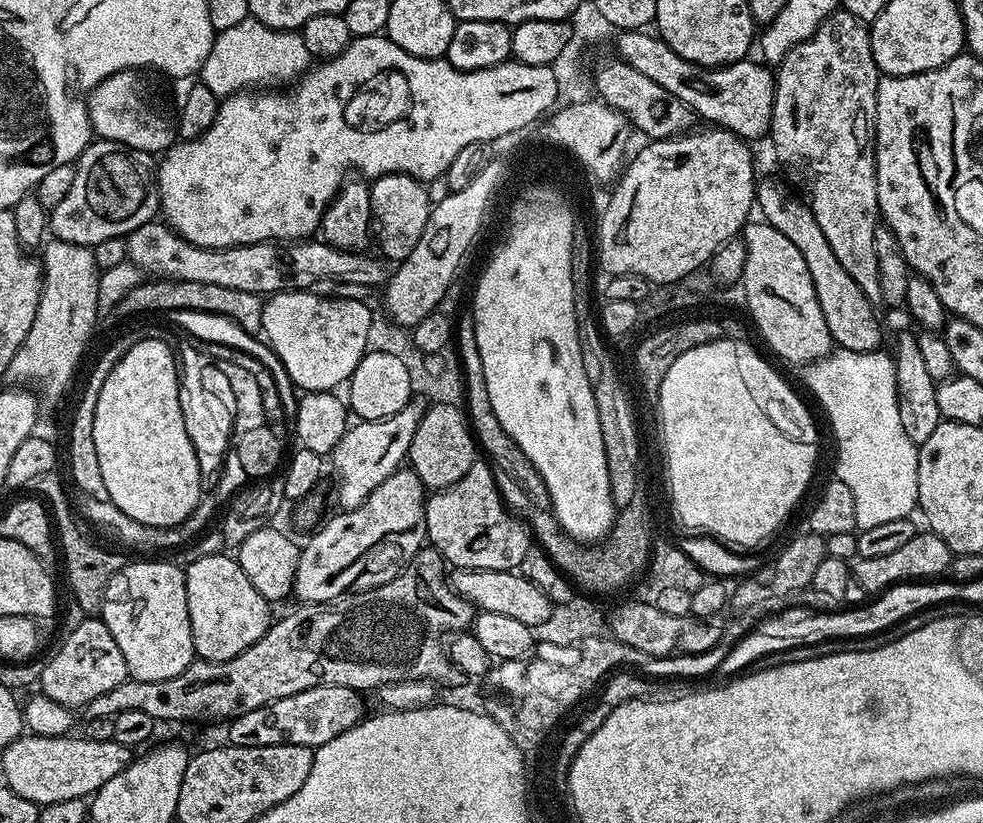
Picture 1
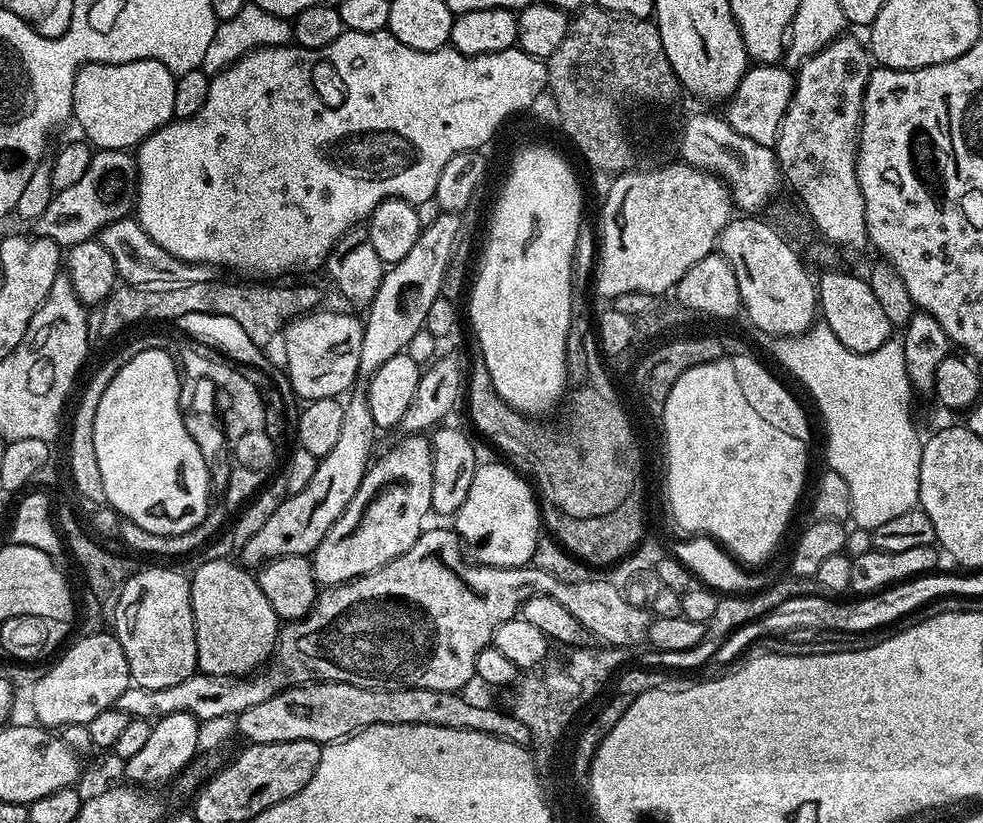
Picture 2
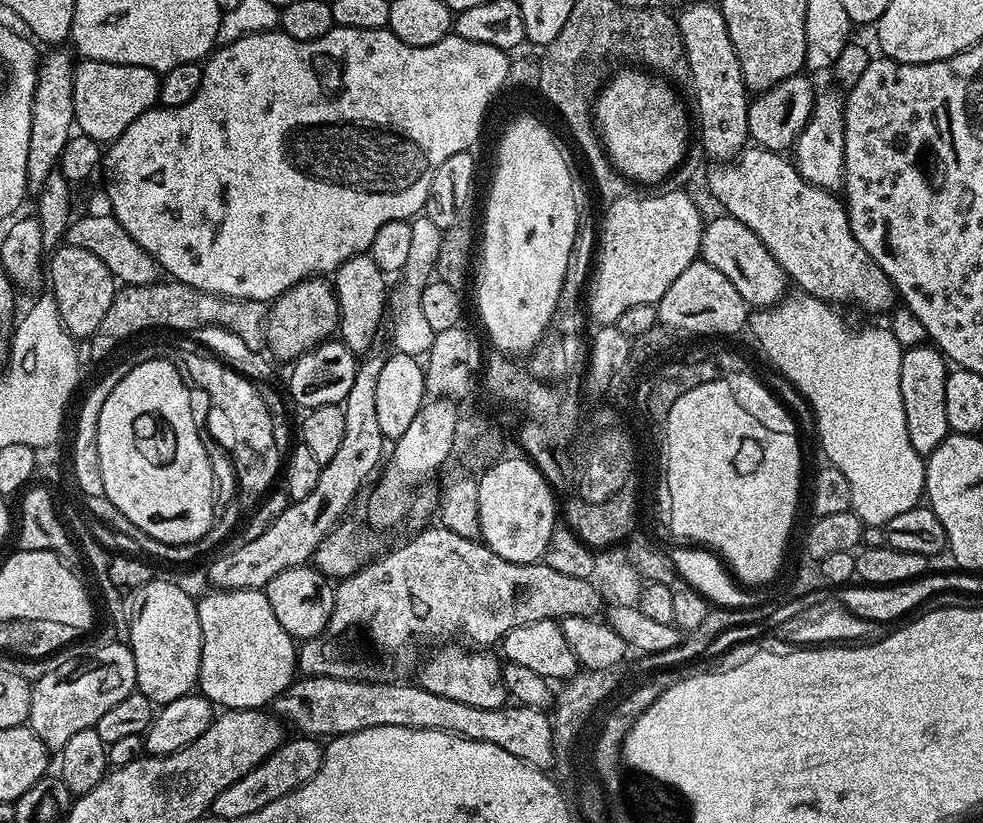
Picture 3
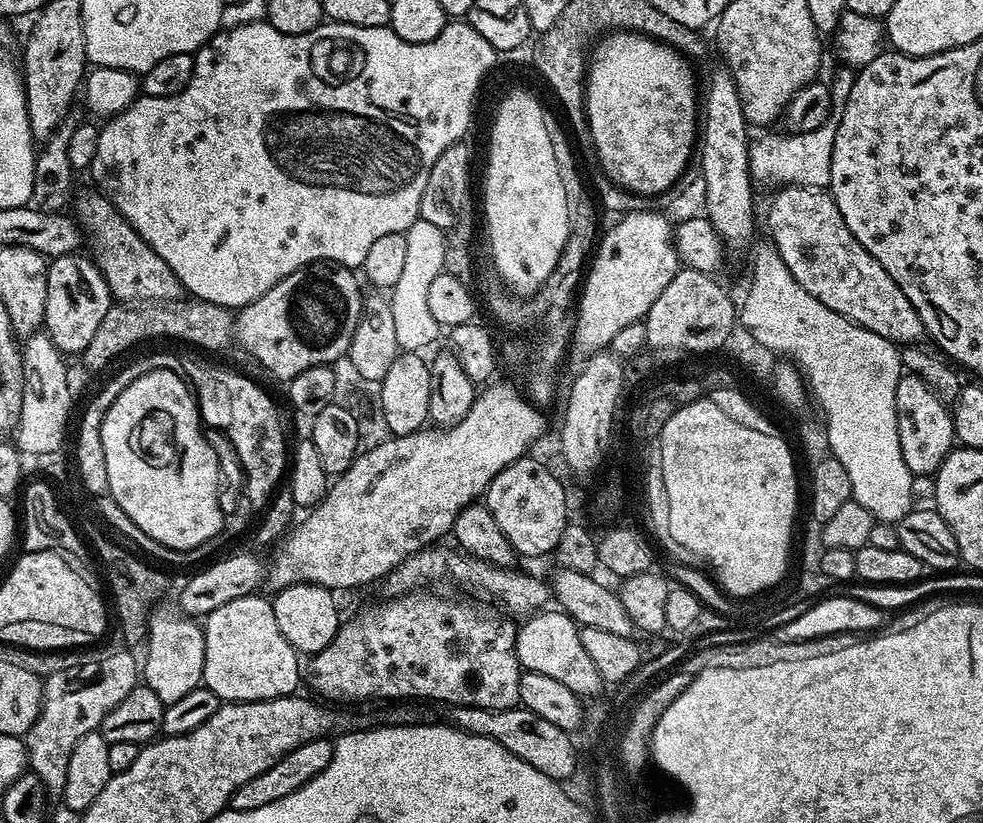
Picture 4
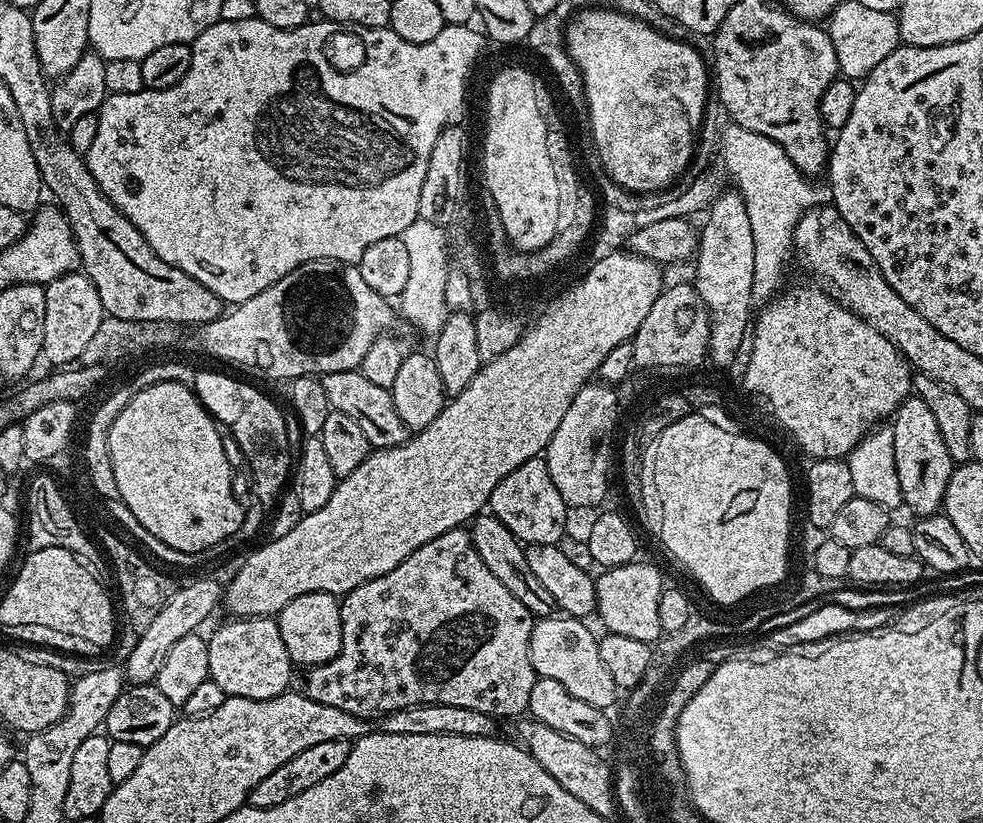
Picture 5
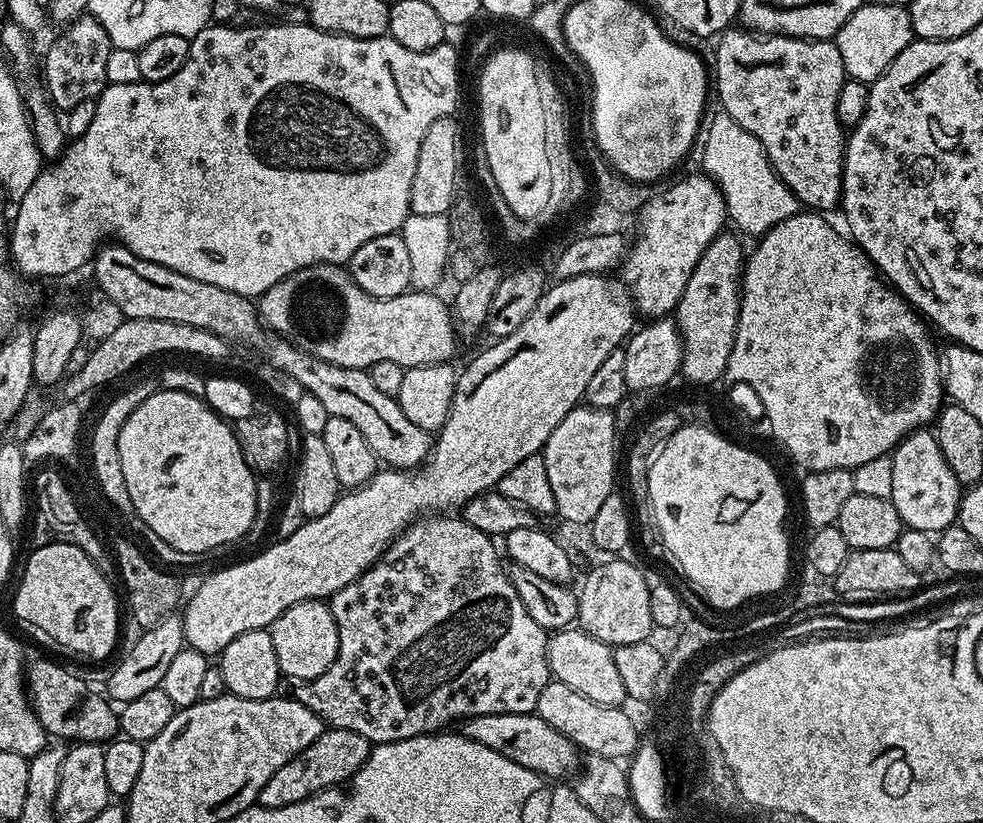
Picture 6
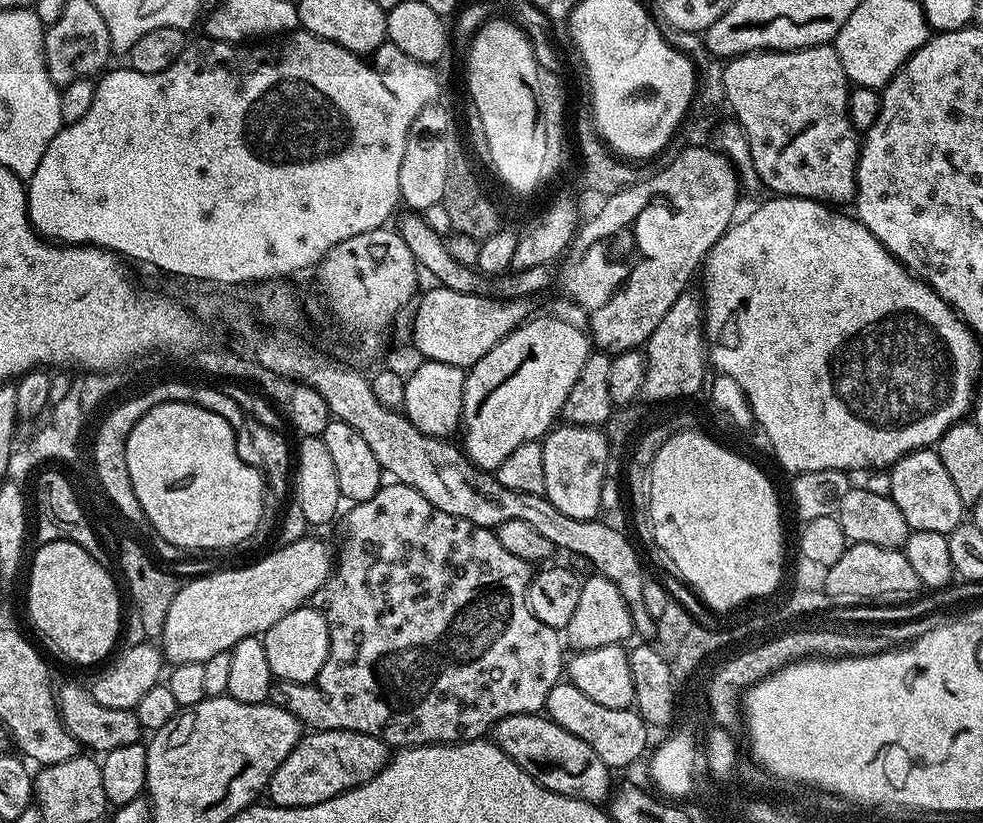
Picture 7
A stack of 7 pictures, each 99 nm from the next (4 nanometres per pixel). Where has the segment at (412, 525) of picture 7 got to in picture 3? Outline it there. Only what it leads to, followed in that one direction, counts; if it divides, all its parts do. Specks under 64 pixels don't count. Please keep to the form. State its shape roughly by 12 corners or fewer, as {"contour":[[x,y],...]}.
{"contour":[[437,647],[420,687],[466,706],[502,708],[510,697],[499,655]]}

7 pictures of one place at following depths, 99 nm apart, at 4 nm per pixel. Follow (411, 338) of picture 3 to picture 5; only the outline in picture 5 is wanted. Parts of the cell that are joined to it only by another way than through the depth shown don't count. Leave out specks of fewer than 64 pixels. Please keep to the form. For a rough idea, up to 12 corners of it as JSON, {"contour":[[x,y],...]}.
{"contour":[[417,217],[401,236],[410,276],[403,314],[435,336],[448,315],[450,245]]}

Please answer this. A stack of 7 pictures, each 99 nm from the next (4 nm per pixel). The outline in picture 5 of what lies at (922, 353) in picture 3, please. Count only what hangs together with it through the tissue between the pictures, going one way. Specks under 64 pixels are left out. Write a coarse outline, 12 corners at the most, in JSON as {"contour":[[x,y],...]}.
{"contour":[[913,394],[890,427],[903,507],[937,515],[954,461]]}

